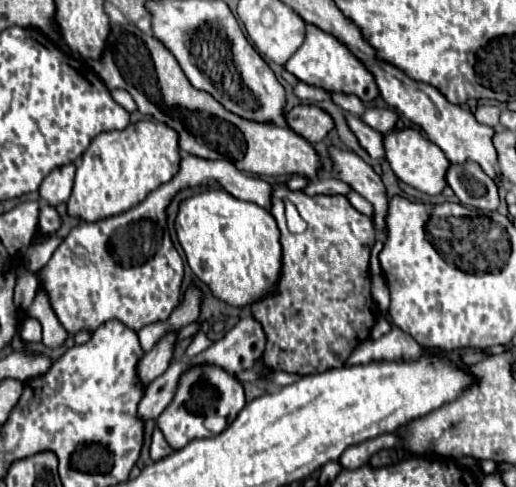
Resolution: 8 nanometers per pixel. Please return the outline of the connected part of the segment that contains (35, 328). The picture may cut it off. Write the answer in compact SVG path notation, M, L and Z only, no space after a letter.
M25 318L23 324L21 324L21 330L19 330L19 336L25 342L41 342L41 324L39 324L39 320Z

